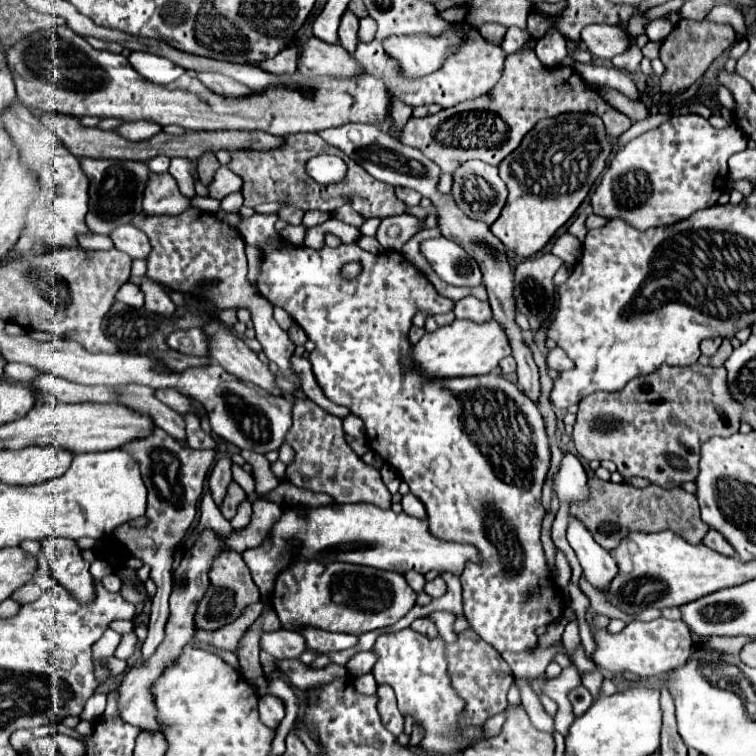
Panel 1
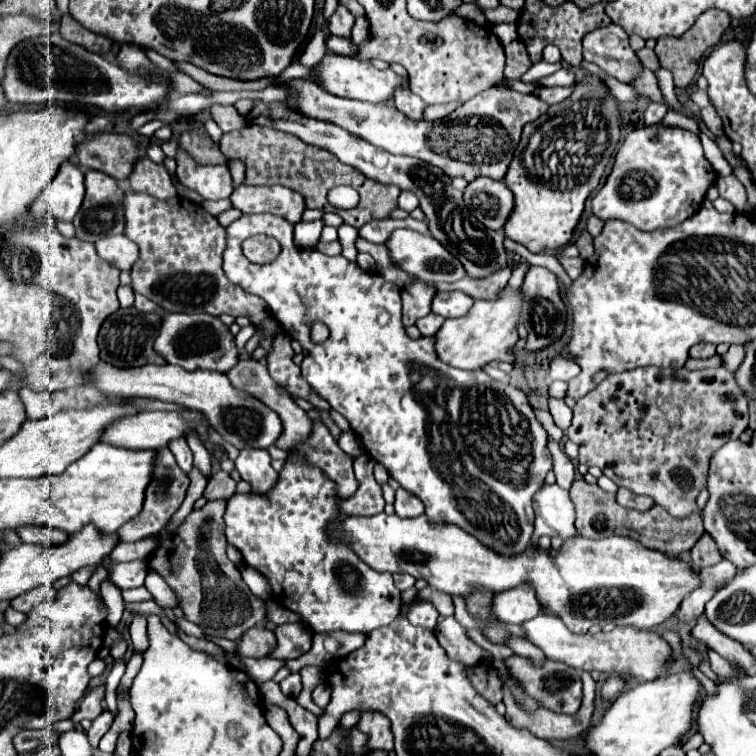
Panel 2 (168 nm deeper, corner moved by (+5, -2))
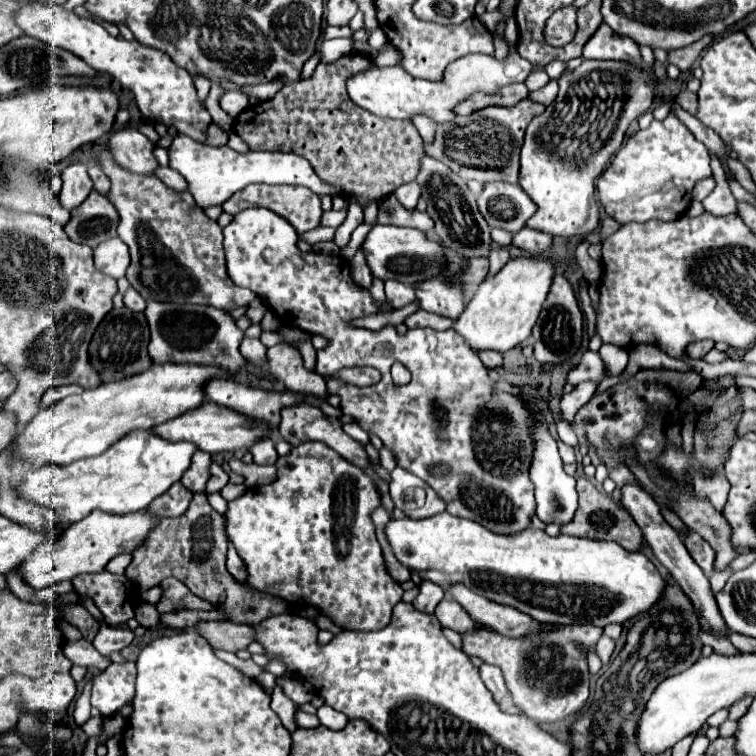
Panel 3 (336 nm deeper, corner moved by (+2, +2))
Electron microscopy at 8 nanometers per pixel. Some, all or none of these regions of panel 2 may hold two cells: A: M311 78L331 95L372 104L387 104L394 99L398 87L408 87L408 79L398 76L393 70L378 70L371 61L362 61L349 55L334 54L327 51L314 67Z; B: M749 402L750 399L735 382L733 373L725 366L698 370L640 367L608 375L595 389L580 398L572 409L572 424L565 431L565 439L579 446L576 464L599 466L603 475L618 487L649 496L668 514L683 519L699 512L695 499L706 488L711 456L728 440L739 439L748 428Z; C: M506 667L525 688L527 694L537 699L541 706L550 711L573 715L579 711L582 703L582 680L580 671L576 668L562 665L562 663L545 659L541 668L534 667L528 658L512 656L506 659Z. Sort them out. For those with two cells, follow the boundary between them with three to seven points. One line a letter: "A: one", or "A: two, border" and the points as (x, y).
A: one
B: one
C: one

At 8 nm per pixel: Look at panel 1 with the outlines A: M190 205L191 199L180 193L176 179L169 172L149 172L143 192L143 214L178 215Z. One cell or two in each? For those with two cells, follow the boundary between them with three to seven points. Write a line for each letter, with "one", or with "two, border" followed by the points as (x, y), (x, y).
A: one

